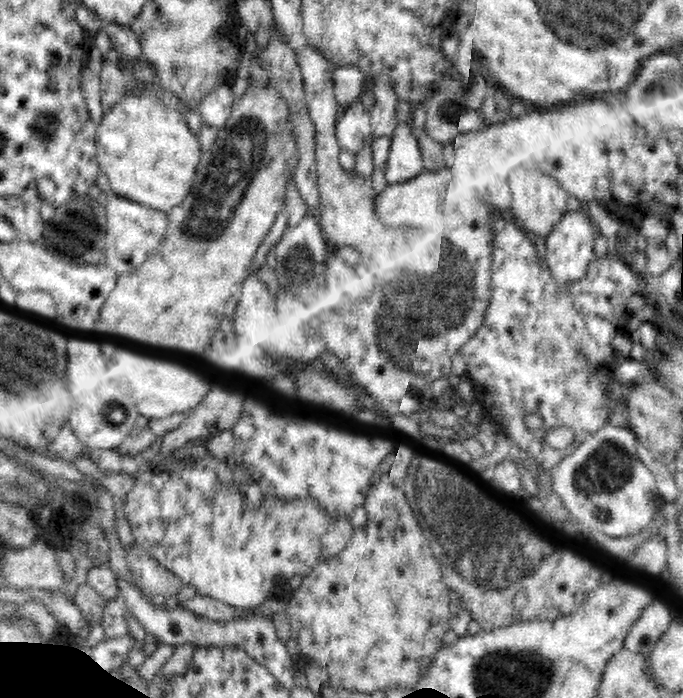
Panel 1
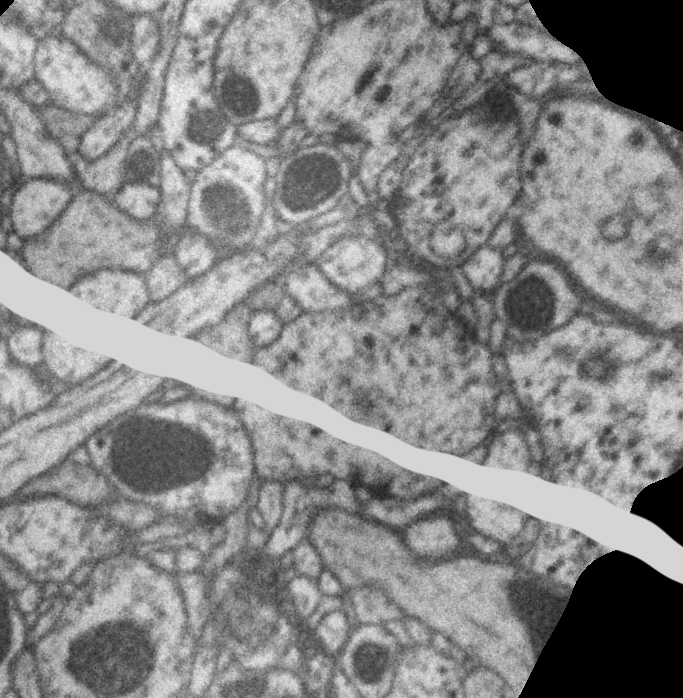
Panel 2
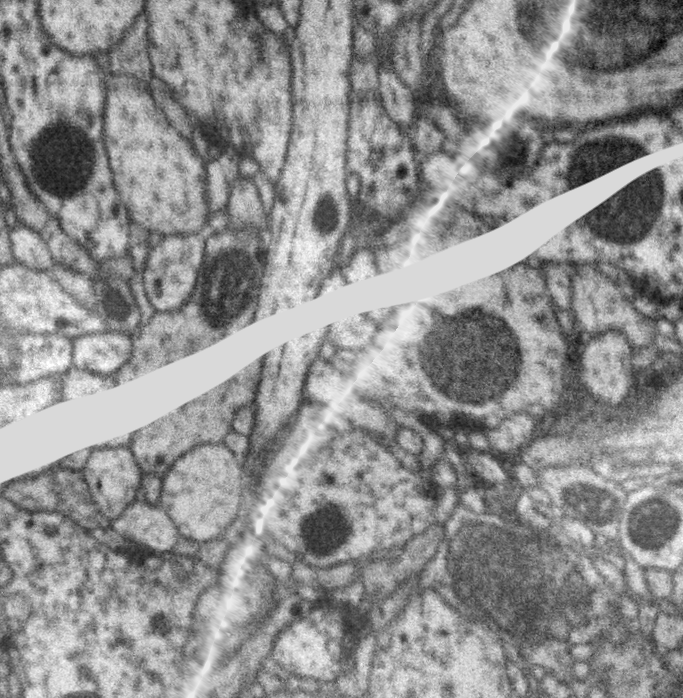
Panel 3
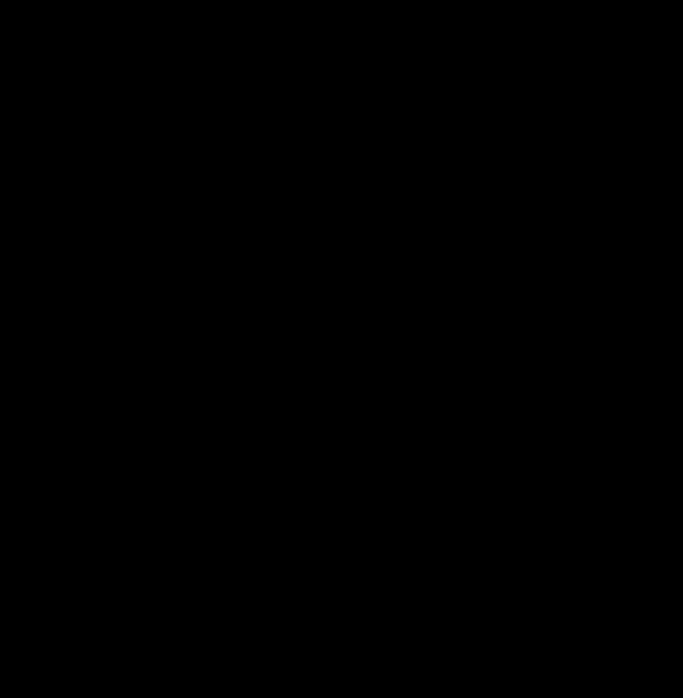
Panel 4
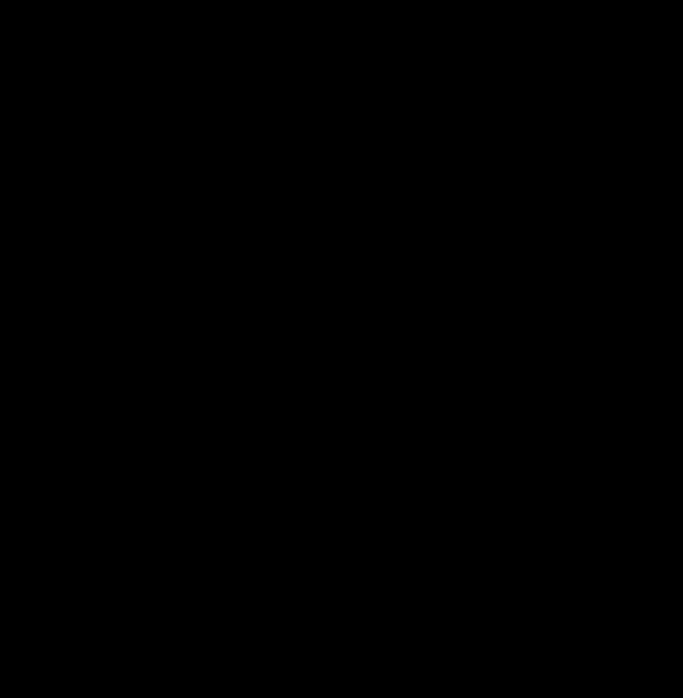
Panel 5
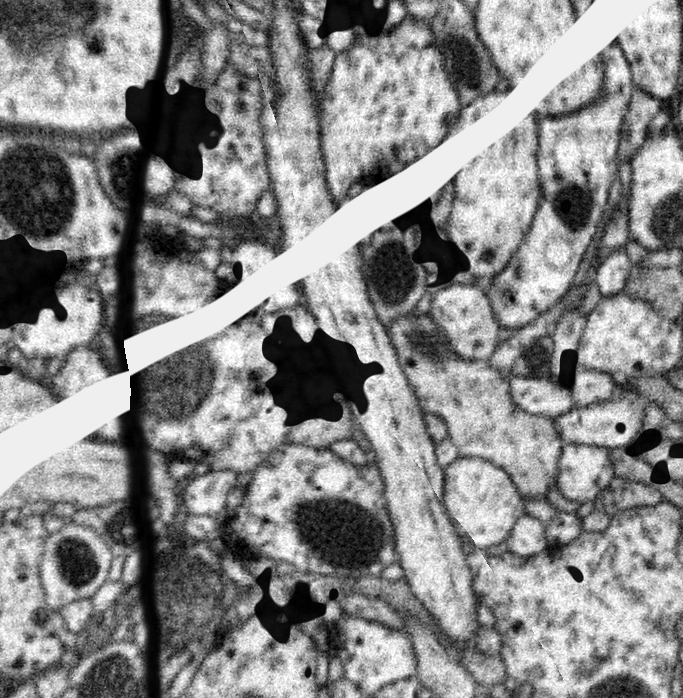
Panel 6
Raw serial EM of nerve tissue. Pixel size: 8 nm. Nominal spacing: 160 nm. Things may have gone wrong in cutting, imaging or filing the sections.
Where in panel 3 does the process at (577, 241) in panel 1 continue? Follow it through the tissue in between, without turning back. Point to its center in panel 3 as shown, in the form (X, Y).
(607, 374)

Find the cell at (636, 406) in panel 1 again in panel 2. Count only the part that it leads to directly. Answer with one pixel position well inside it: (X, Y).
(483, 691)

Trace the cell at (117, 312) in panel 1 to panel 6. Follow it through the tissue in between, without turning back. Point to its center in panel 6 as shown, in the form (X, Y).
(475, 402)

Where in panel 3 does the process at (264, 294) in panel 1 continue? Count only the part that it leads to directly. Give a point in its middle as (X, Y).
(325, 387)

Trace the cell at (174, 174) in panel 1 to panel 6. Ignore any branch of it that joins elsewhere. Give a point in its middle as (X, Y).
(496, 186)

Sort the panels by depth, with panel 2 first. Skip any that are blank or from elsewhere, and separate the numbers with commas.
2, 6, 3, 1

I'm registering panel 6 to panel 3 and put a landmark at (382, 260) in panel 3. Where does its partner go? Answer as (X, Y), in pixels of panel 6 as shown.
(231, 251)

